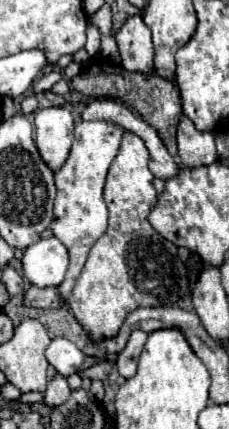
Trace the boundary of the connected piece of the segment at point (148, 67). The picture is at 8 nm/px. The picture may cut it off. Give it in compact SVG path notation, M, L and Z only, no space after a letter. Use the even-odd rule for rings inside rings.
M140 16L130 18L120 28L120 32L116 34L116 42L122 56L122 66L128 72L154 74L154 46L150 30L140 20Z

